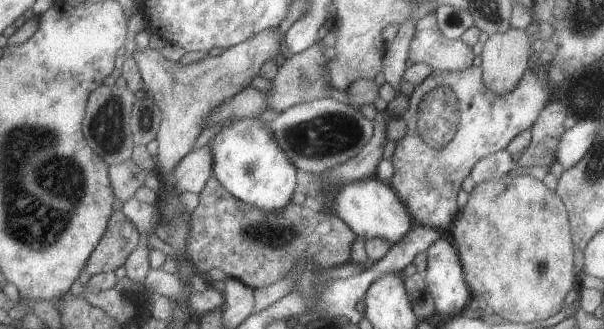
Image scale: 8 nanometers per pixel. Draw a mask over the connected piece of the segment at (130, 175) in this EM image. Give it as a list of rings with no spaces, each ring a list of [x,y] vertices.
[[[128,158],[122,163],[109,166],[107,174],[116,199],[125,202],[132,198],[134,192],[143,185],[146,175],[156,175],[156,161],[154,169],[148,171],[136,165],[132,158]]]

